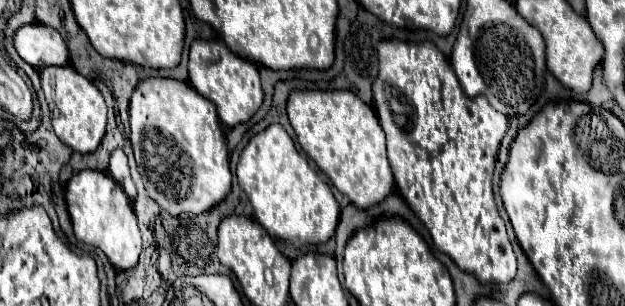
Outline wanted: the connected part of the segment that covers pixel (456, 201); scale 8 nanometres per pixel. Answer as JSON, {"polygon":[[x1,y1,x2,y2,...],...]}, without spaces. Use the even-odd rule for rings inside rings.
{"polygon":[[383,40,379,42,377,46,377,54,379,54,379,74,373,82,373,100,375,100,375,108,377,108,377,116,379,116,379,124,381,128,385,130,387,134,387,150,389,150,389,162,391,162,391,168,393,168,393,176,395,176,395,184,401,192,401,196,405,198,405,202,409,204,409,208,421,218,421,222,427,226,427,230,431,232,431,238,433,238,433,244,439,252,447,254,453,258,453,262,463,270,463,272,469,272,473,276,477,276,477,280,481,282,511,282,515,278,515,272,517,272,517,258,515,258,515,252,511,248,511,242,507,238,507,228,499,216,499,210,495,206,495,200,493,200,493,190,491,190,491,178,493,178,493,168,495,168,495,158,497,158,497,150,499,150,499,144,501,144,501,138,503,134,507,132,507,126,509,126,509,120,507,116,503,116,501,112,497,112,489,102,487,98,483,96,475,96,473,102,463,94,461,86,459,86,459,80,453,72,453,68,449,66,449,62,445,60,445,56,437,50,437,46,433,42,403,42,403,40]]}

